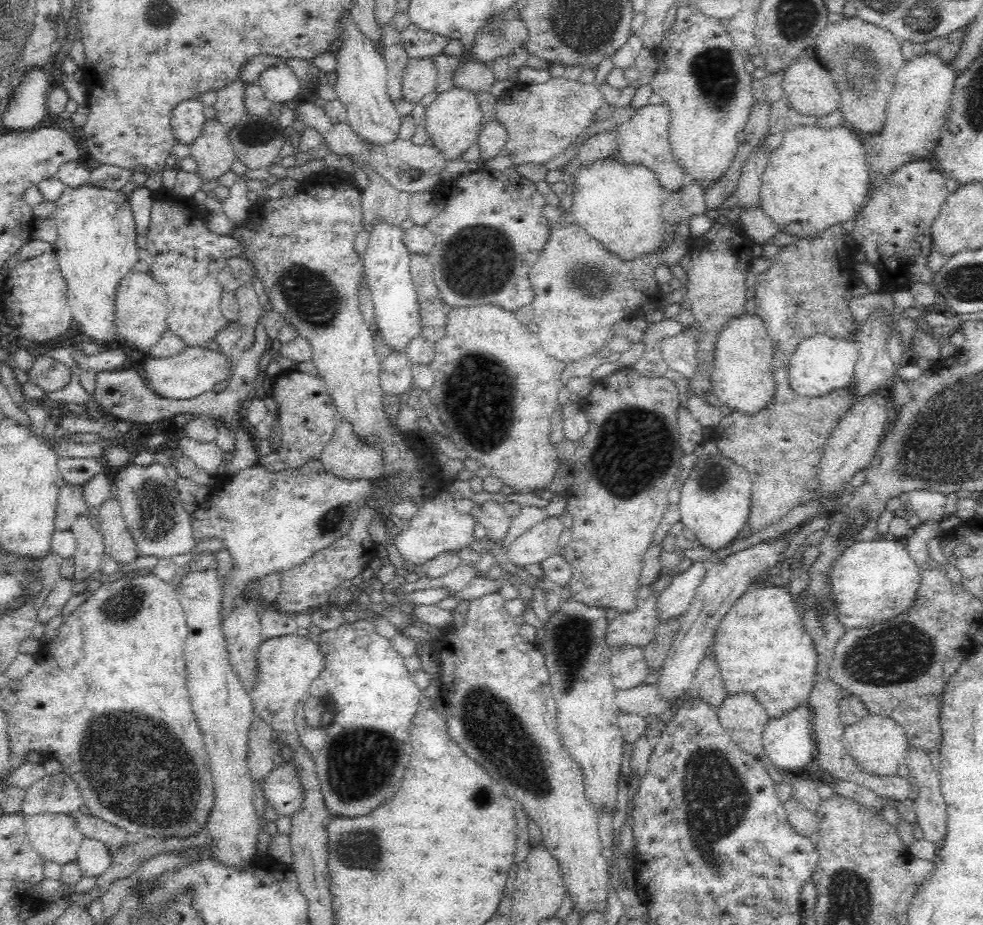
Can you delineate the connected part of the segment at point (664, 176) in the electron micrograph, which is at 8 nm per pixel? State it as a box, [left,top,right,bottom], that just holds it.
[615,103,687,193]

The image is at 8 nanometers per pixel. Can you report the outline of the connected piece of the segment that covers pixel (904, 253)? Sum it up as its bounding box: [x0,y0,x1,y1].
[853,159,949,292]

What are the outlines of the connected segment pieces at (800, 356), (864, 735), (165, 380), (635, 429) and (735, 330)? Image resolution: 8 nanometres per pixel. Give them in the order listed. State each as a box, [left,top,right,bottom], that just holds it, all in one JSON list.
[[788,334,859,397],[841,714,909,776],[144,345,230,400],[563,368,684,612],[710,314,774,414]]

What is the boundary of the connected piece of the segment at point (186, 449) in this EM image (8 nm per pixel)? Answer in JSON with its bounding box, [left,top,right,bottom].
[177,438,226,475]

